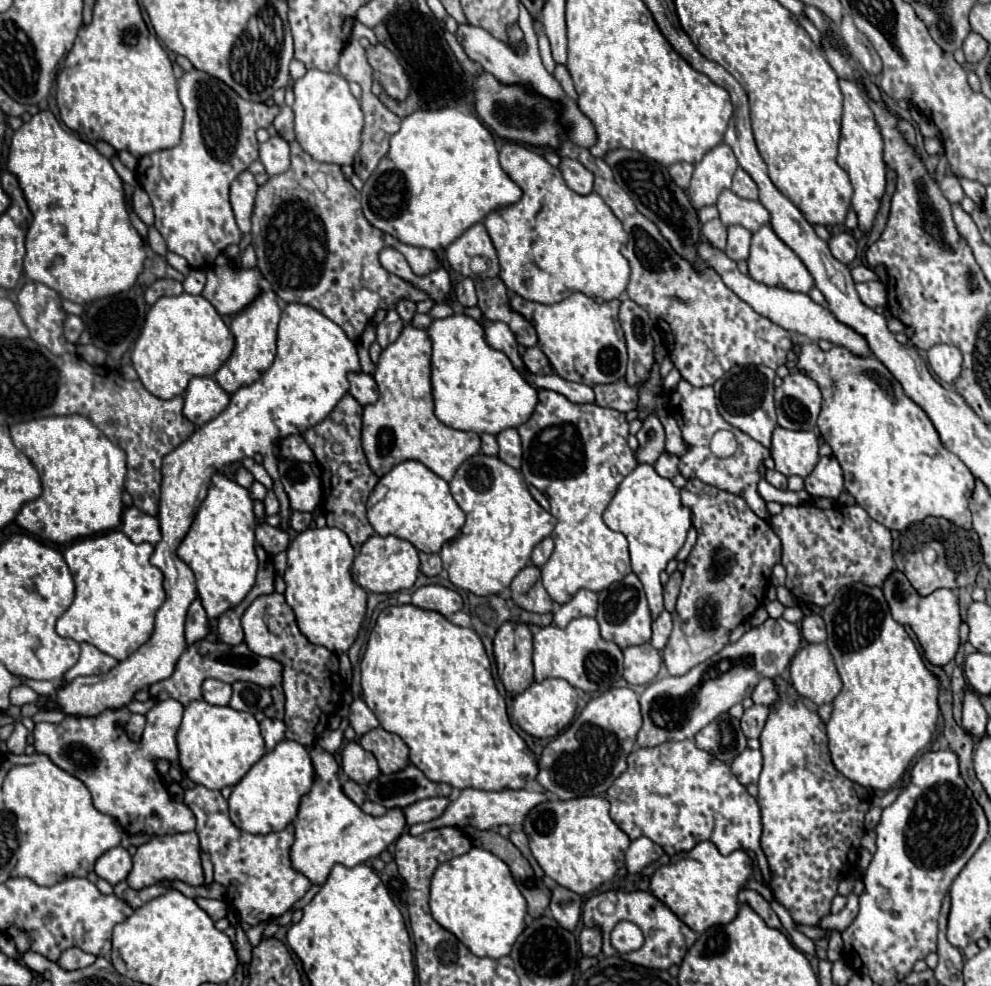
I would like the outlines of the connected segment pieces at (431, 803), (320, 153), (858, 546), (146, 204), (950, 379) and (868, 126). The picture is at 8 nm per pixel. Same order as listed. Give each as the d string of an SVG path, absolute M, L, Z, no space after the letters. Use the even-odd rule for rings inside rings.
M448 797L422 799L422 803L414 803L404 809L406 821L408 821L408 825L414 825L414 823L426 823L426 821L438 819L442 815L442 811L446 811L448 805L450 805Z
M310 69L304 77L294 81L294 133L300 147L316 161L352 165L352 159L360 149L360 133L364 127L364 115L358 103L362 89L350 88L356 81L346 81L339 69L338 72L324 73L318 69Z
M812 503L782 505L782 511L768 523L782 539L782 565L788 571L786 587L800 603L826 607L838 589L856 581L882 587L884 579L894 569L890 531L882 523L870 519L858 505L830 509L818 509ZM826 511L830 511L830 519Z
M136 187L132 201L134 201L134 213L136 213L148 227L154 225L154 211L152 211L152 205L150 205L150 199L148 199L146 191L140 189L140 187Z
M934 345L928 351L928 363L942 381L952 385L962 371L962 353L952 345Z
M840 79L840 89L844 95L844 113L842 113L842 135L838 147L838 165L850 175L854 195L852 207L858 213L858 227L862 231L870 231L876 211L880 207L880 199L884 195L884 175L886 165L882 159L882 135L874 121L874 113L866 103L864 93L850 79Z

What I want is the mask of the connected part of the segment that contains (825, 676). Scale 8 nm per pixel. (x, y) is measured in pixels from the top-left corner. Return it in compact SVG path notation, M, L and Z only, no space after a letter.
M824 643L802 647L790 663L790 675L794 689L816 705L832 703L842 689L842 679Z

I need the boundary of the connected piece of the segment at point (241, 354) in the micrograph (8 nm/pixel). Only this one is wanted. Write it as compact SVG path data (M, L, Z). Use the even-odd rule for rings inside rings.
M262 291L256 301L252 301L244 311L240 311L232 319L230 329L236 339L236 347L234 347L234 353L230 355L230 359L214 375L216 383L226 393L232 395L236 389L254 383L272 365L272 361L276 357L276 329L278 329L280 313L282 311L276 303L276 295L272 291Z

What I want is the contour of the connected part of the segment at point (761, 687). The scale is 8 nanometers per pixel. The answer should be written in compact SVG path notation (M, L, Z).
M762 679L752 691L754 705L772 705L776 699L778 699L778 693L776 693L776 685L772 679Z

